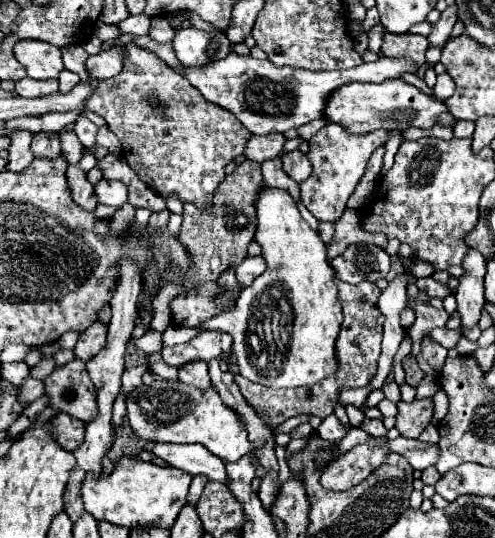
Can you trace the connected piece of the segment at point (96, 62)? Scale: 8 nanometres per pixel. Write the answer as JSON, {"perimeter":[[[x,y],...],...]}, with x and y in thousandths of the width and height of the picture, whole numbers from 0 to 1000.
{"perimeter":[[[244,87],[224,91],[224,95],[204,95],[196,102],[184,102],[172,113],[176,139],[188,143],[188,147],[200,143],[200,151],[232,143],[244,132],[244,113],[248,113],[248,91]]]}

